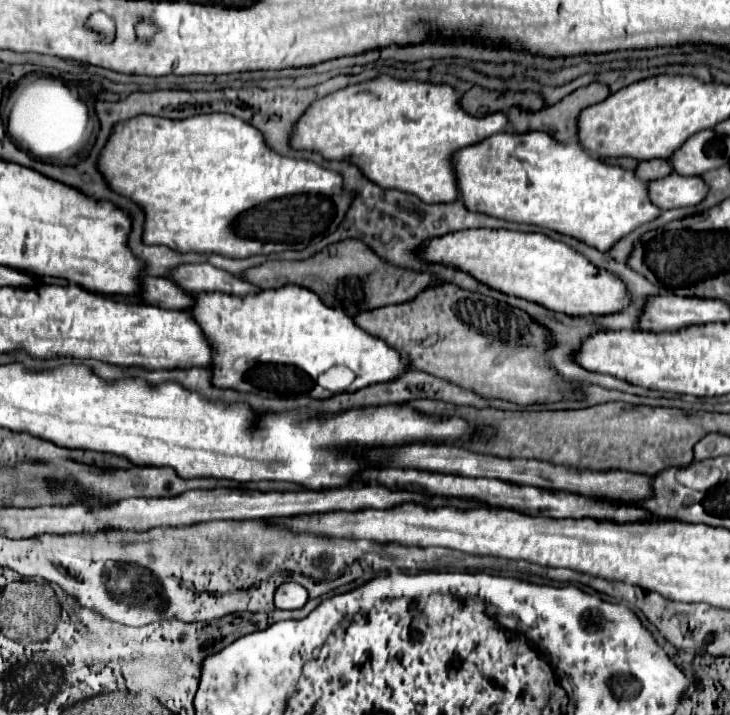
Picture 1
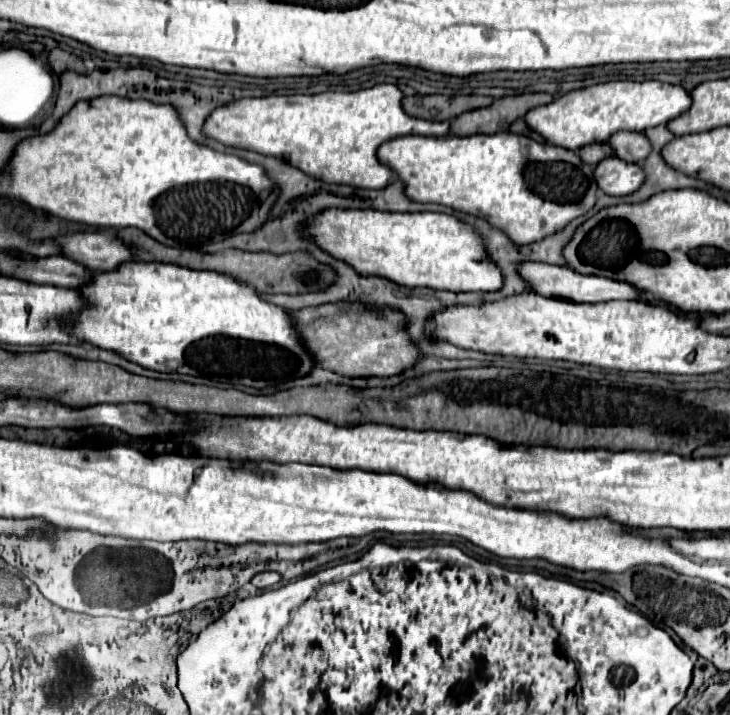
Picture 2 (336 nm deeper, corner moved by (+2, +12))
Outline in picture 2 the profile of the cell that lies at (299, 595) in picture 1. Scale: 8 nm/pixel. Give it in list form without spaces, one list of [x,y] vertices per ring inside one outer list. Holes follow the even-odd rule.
[[[259,572],[259,574],[255,574],[255,576],[251,578],[251,584],[253,584],[255,588],[259,588],[259,590],[265,590],[265,588],[277,584],[279,580],[281,580],[281,576],[279,576],[277,572]]]

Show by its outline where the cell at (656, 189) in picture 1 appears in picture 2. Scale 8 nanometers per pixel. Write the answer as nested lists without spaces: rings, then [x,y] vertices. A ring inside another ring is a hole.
[[[609,156],[601,160],[593,172],[597,186],[609,194],[609,196],[625,196],[635,192],[645,176],[639,168],[639,164],[629,164],[623,160],[617,160],[615,156]]]

